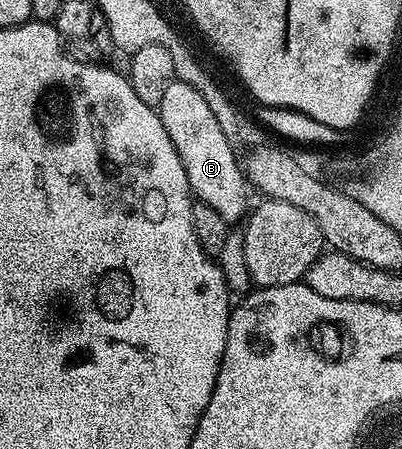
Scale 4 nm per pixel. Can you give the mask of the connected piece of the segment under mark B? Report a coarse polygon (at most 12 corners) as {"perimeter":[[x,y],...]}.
{"perimeter":[[175,81],[157,109],[192,195],[228,224],[249,183],[205,96]]}

